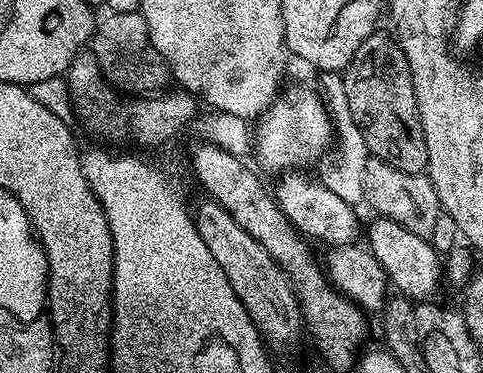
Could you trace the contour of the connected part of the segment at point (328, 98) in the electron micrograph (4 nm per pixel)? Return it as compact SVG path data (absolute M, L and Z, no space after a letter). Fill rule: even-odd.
M323 72L320 79L322 79L321 96L332 119L334 144L318 165L318 170L320 170L318 178L342 201L356 207L364 200L363 174L365 173L366 161L370 156L361 130L358 129L358 125L354 124L354 119L350 116L343 76L337 72Z

